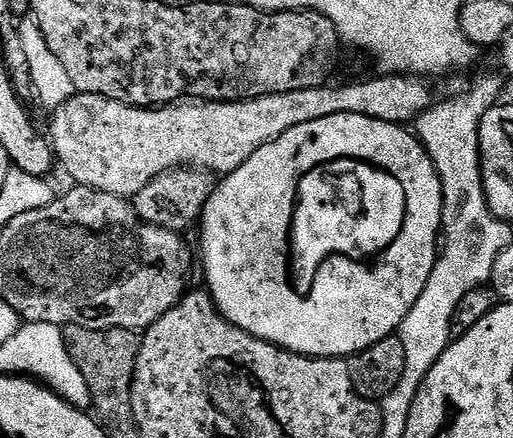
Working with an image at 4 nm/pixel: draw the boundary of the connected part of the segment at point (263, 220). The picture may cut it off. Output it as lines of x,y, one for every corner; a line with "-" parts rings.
342,113
341,115
329,115
329,119
313,119
313,123
301,123
301,127
293,127
289,131
285,131
285,135
273,139
273,143
265,143
265,147
261,147
261,151
249,155
249,159
245,159
245,163
241,163
241,167
237,167
232,173
226,174
216,184
215,189
209,195
209,199
203,205
203,215
197,225
197,234
199,233
199,245
203,248
203,273
207,276
205,288
211,294
212,299
215,300
215,308
218,309
219,314
224,319
237,327
241,327
241,331
245,331
257,339
265,339
277,347
289,350
290,353
300,353
306,357
346,359
352,357
354,353
360,353
369,347
373,347
373,343
381,343
381,339
392,336
405,319
405,315
409,315
409,311
413,311
413,303
417,303
421,291
425,291
425,283
429,283
429,275
433,271
436,256
440,252
442,227
443,192
441,191
441,179
437,175
435,164
429,159
425,147
420,143
414,132
403,125
385,123
381,119
369,119
369,115

